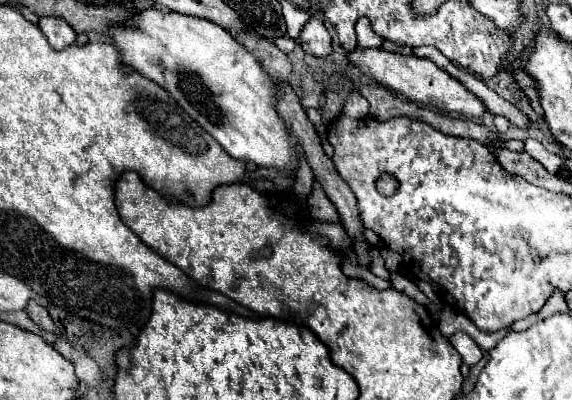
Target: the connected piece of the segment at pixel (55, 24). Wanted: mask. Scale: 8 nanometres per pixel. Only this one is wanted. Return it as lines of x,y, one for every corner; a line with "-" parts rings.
43,16
43,18
39,18
39,28
43,30
43,34
47,36
49,44
55,50
61,50
61,48
75,42
75,30
61,16

